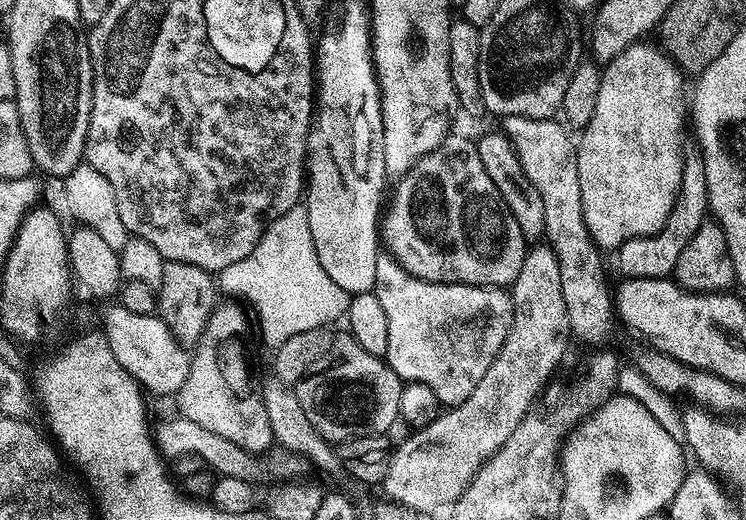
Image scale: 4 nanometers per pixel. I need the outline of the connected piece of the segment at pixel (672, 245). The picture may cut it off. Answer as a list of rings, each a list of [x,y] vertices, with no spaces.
[[[692,146],[687,149],[684,157],[680,192],[676,195],[676,201],[670,210],[670,218],[666,218],[666,226],[662,226],[658,234],[635,236],[620,245],[615,253],[616,264],[621,272],[619,275],[624,278],[658,278],[659,280],[671,277],[676,270],[678,254],[686,250],[686,242],[694,238],[694,230],[698,230],[698,226],[704,224],[709,212],[704,159],[700,157],[699,147]]]

